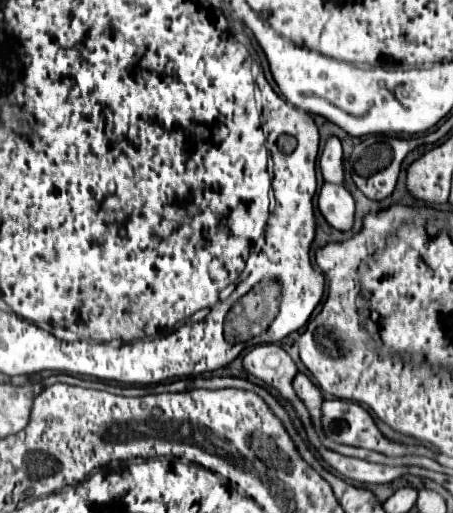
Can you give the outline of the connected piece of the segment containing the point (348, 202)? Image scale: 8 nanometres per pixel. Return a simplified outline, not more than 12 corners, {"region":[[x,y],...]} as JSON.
{"region":[[323,183],[319,211],[339,231],[353,227],[355,201],[343,185]]}

